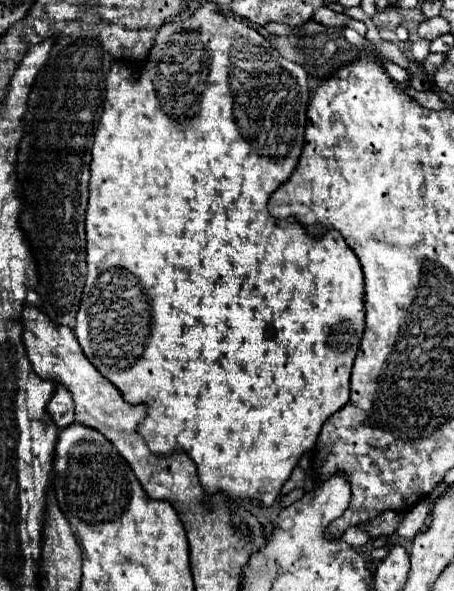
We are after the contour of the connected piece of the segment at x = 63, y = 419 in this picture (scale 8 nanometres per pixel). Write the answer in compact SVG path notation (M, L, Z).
M55 387L55 393L47 405L47 413L59 429L65 429L73 423L73 399L65 387Z

